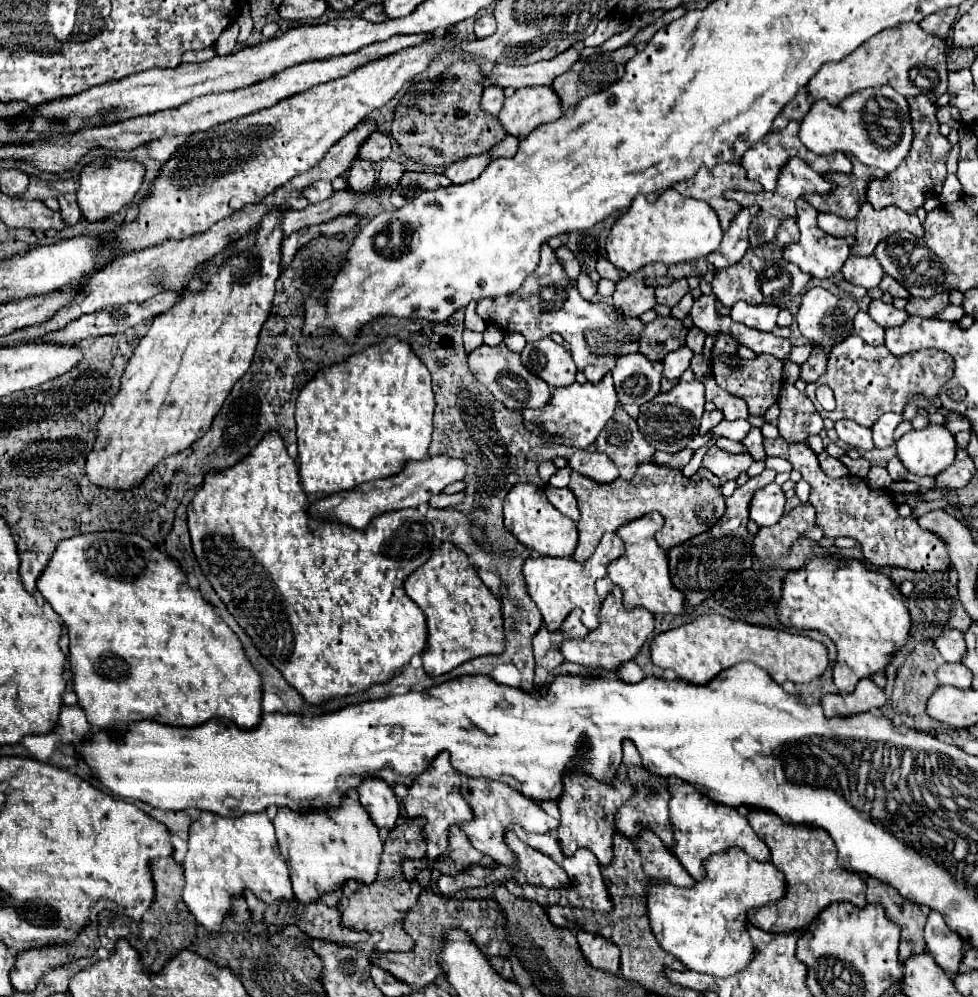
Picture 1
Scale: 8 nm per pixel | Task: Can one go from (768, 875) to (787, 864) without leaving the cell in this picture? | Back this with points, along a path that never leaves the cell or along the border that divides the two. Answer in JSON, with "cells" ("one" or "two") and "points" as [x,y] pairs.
{"cells":"two","points":[[751,925],[749,919],[751,911],[774,902],[779,902],[787,894],[785,876],[771,861]]}

